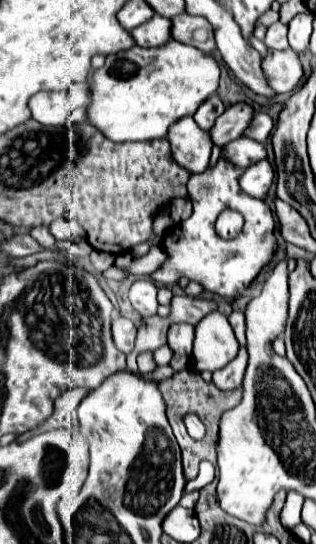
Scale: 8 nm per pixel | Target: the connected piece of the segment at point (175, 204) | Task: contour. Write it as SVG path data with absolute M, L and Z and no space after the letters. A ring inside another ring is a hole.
M174 197L174 201L170 203L170 219L174 223L180 223L190 213L192 213L192 201L188 197Z

